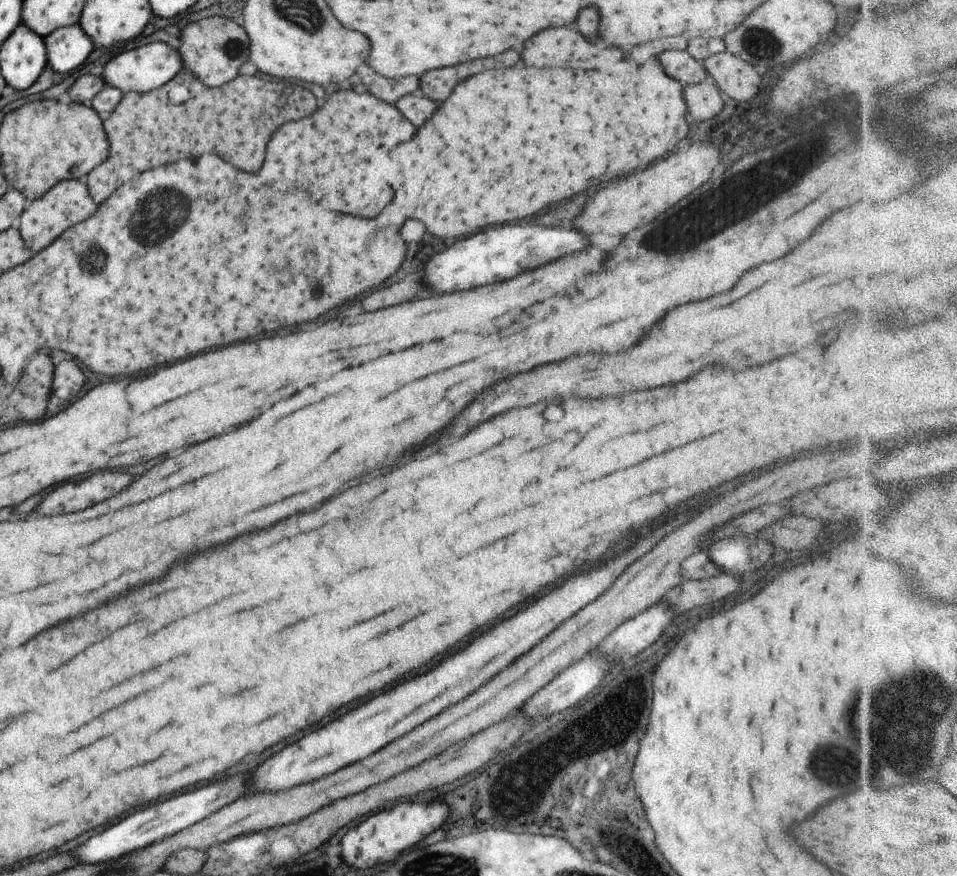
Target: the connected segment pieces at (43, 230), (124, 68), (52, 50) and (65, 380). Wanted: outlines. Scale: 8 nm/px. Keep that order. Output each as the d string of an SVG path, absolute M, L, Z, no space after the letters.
M63 180L55 184L42 198L33 201L32 206L20 216L16 228L21 232L21 237L28 244L28 248L34 250L34 252L40 252L46 246L51 245L67 228L91 217L97 208L96 201L90 196L82 182L78 182L78 180Z
M152 42L114 56L104 65L101 75L106 85L110 84L120 92L150 92L172 80L180 68L182 61L175 48L163 42Z
M79 24L57 28L43 39L47 50L47 64L66 75L84 64L90 52L96 48Z
M62 360L54 368L54 382L52 382L52 394L48 412L56 414L64 410L72 400L80 396L80 390L84 386L84 374L72 360Z

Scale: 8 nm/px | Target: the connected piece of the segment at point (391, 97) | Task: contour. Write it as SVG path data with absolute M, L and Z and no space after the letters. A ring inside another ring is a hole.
M360 66L358 68L360 76L362 76L362 84L368 88L368 92L372 92L374 96L386 100L388 104L394 104L400 96L406 96L406 94L418 92L419 84L416 76L410 76L410 78L400 78L400 80L388 80L388 78L382 78L378 74L374 74L368 66Z

